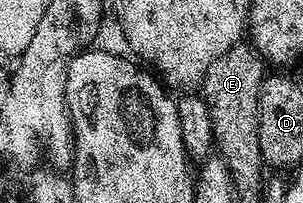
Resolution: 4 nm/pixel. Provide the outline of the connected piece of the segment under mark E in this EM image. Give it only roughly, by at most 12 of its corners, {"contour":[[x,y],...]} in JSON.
{"contour":[[250,45],[204,76],[218,157],[236,187],[262,187],[257,100],[265,62]]}

